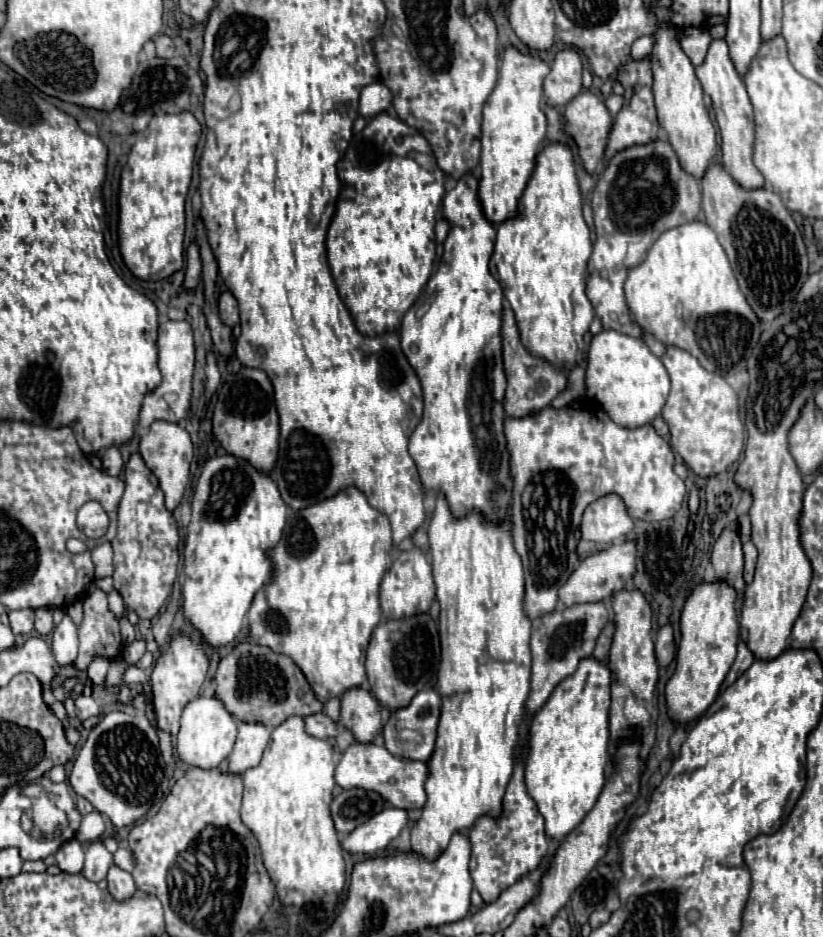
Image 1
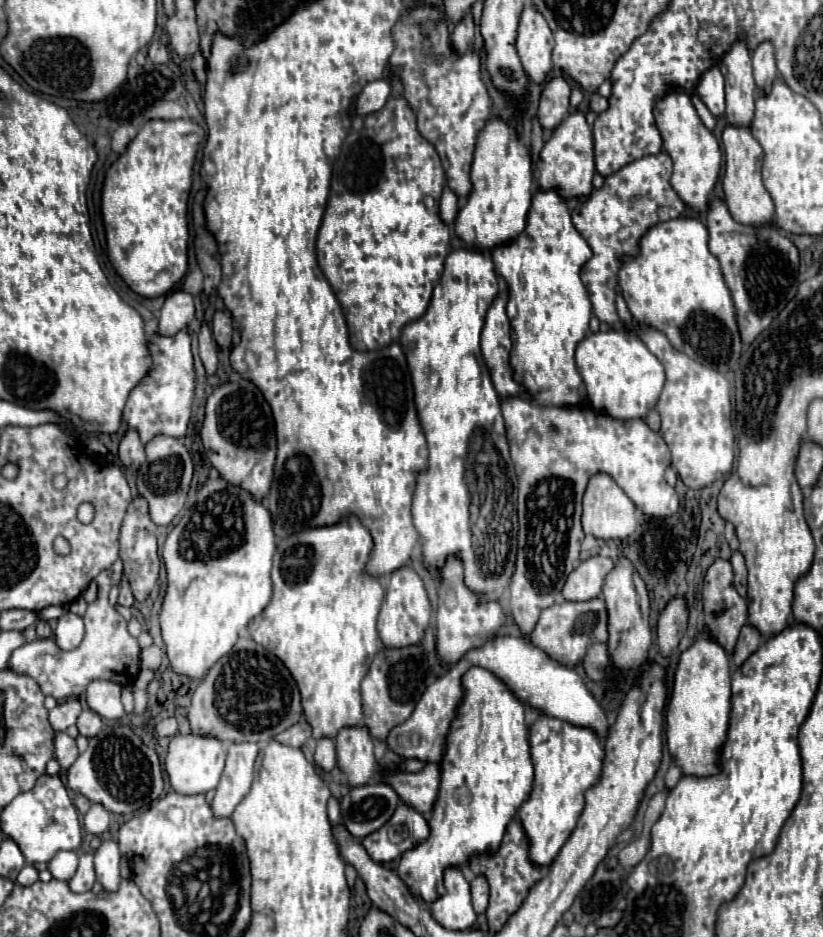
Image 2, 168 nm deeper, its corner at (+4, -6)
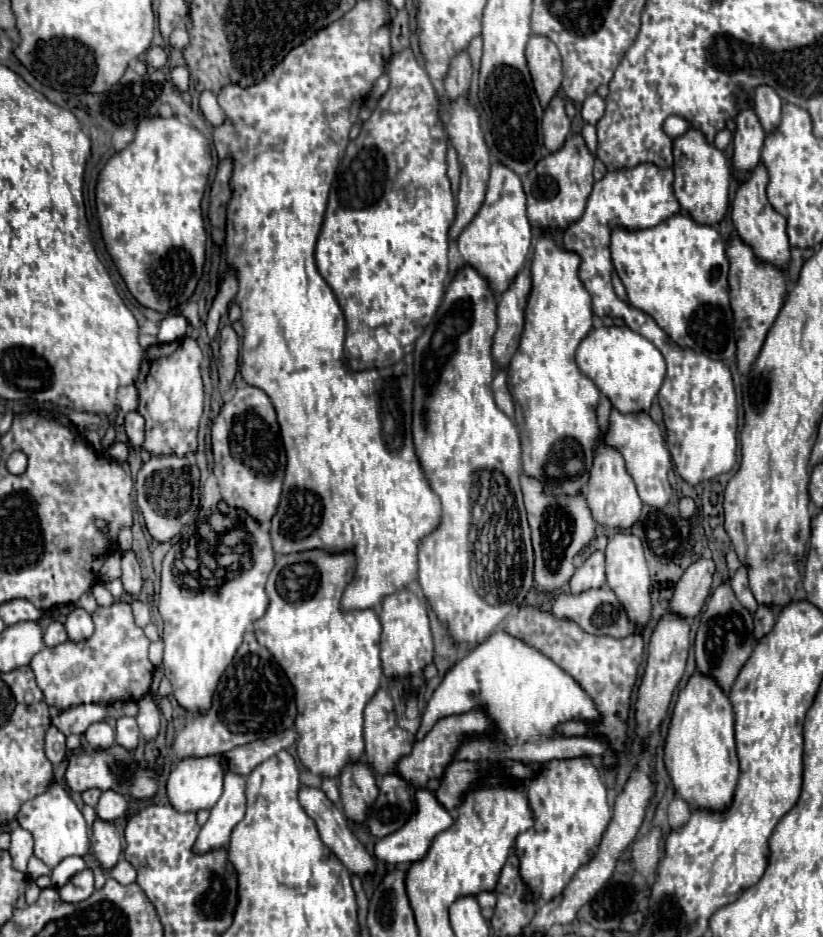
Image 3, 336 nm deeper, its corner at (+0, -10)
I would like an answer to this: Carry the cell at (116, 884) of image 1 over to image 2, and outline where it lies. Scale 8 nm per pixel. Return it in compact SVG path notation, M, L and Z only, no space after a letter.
M106 840L94 854L94 868L96 880L104 886L106 892L116 892L120 888L120 850L118 844Z

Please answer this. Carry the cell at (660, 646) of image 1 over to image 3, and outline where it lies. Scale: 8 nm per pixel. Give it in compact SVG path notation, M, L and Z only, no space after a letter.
M698 558L694 564L690 564L676 584L674 598L670 602L672 612L686 618L696 616L710 592L714 572L716 564L712 558Z

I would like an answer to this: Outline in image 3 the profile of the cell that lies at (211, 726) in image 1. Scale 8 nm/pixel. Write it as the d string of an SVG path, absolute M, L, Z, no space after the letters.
M206 756L206 758L184 758L178 764L174 764L168 784L166 784L166 794L170 804L178 812L198 812L198 810L210 810L218 798L222 796L222 782L224 782L224 772L220 766L220 760L216 756Z

